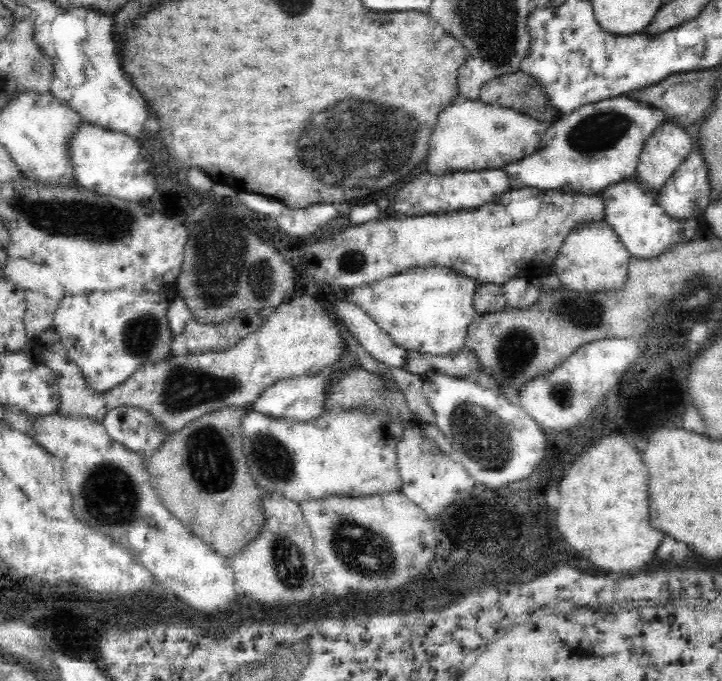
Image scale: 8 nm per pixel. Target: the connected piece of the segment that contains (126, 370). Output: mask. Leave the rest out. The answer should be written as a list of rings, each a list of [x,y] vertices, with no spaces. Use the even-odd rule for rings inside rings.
[[[128,290],[128,293],[97,294],[92,292],[90,296],[85,297],[64,296],[58,302],[59,306],[56,309],[52,327],[67,348],[69,358],[80,368],[87,387],[94,392],[105,393],[130,378],[143,364],[172,357],[170,345],[173,332],[166,317],[166,309],[172,299],[166,296],[165,292],[148,292],[147,290],[134,290],[134,292]]]

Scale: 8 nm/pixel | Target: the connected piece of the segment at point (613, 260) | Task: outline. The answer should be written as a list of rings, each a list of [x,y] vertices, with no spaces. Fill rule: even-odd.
[[[605,220],[580,223],[578,227],[572,229],[570,234],[561,244],[559,255],[553,262],[554,270],[560,280],[561,286],[568,291],[580,293],[597,293],[602,291],[619,291],[626,283],[630,253],[620,241],[614,229]]]

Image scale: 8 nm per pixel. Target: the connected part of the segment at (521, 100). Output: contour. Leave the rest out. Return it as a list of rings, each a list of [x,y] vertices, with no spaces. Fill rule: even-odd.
[[[520,71],[503,74],[498,78],[489,80],[480,90],[478,100],[491,105],[516,109],[518,112],[531,116],[539,121],[553,121],[558,113],[556,107],[548,104],[548,95],[540,83],[532,76]]]

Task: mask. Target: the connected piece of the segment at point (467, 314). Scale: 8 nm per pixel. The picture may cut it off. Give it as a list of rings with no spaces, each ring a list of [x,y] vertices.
[[[430,266],[410,268],[374,284],[356,285],[347,290],[344,299],[364,310],[389,335],[396,346],[434,356],[451,355],[465,345],[467,326],[477,315],[473,305],[473,296],[478,286],[476,281],[457,274],[454,267]]]

